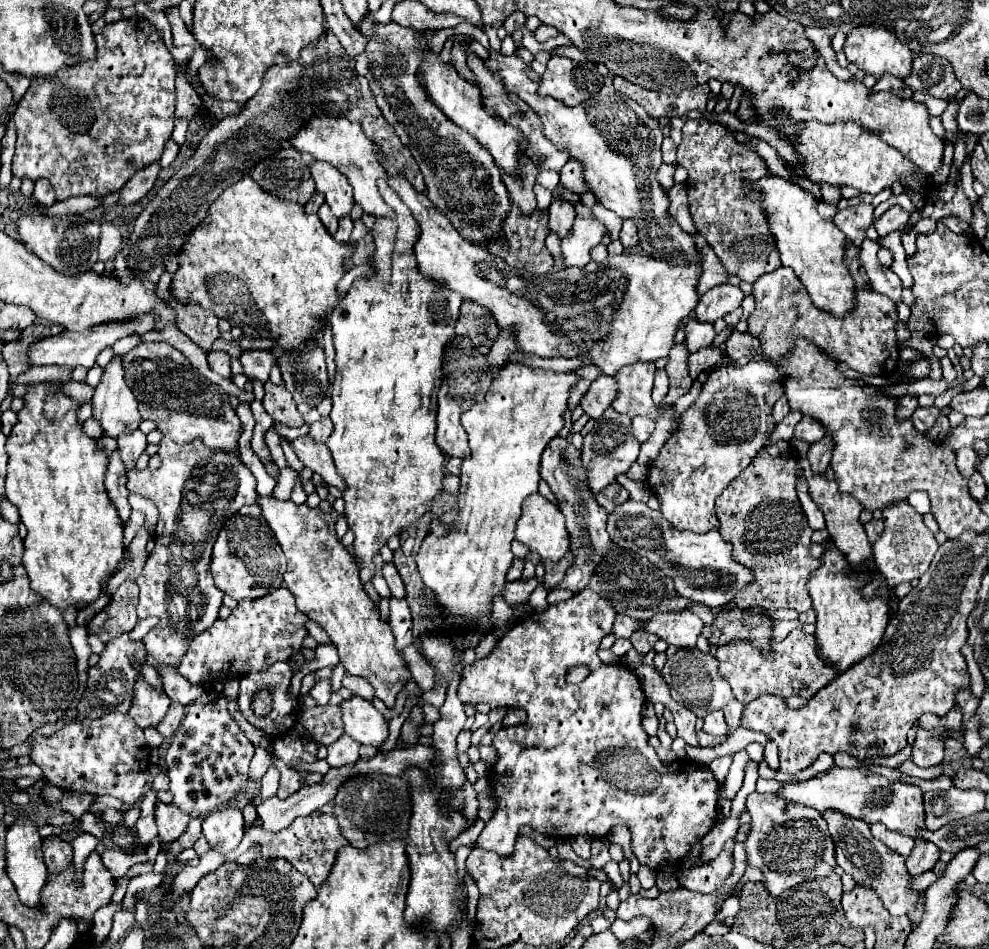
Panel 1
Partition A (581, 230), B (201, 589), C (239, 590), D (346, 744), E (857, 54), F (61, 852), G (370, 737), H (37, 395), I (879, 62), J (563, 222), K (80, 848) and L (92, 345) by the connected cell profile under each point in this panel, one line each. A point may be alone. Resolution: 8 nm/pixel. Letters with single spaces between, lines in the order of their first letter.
A
B
C
D
E I
F
G
H
J
K
L

